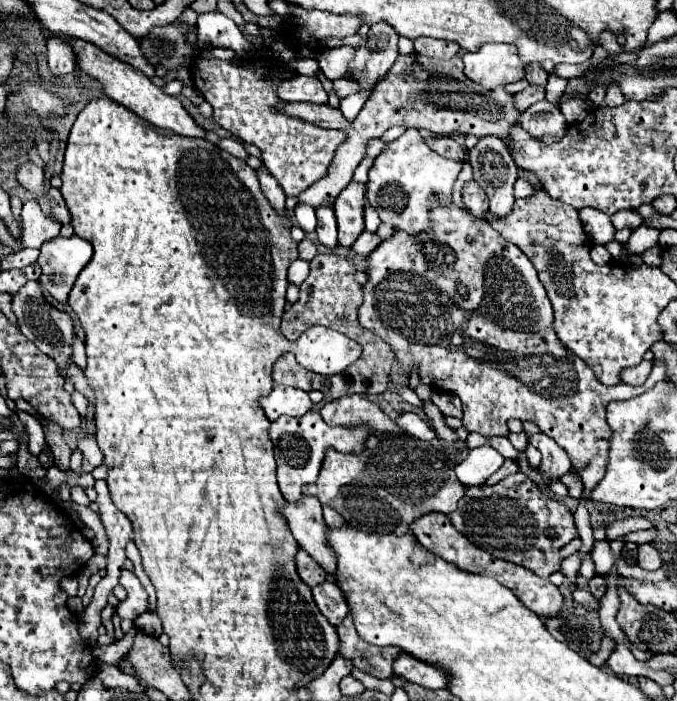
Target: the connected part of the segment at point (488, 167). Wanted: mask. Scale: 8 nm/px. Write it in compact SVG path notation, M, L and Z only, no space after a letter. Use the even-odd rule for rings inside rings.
M482 137L474 149L468 151L470 165L474 169L474 181L486 191L490 199L490 213L494 217L508 217L514 207L514 183L518 179L518 167L498 137Z

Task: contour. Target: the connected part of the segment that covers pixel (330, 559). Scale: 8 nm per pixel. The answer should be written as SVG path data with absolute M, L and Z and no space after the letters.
M302 495L298 503L286 501L280 511L288 521L288 527L300 549L304 549L312 559L320 563L324 571L332 575L336 571L336 555L326 545L326 523L322 519L320 501L312 495Z

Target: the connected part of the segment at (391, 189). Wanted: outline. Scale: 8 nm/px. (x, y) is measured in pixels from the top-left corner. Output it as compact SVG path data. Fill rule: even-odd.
M406 129L404 135L388 143L384 151L374 159L374 165L370 167L366 197L376 207L384 223L390 223L394 229L404 229L410 235L418 235L428 229L430 201L444 203L452 199L452 185L460 171L462 161L436 155L416 129Z

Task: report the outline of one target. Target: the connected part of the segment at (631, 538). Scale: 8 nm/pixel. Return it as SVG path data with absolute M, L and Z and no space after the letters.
M654 528L631 532L623 537L625 542L634 542L637 545L651 543L656 538L657 531Z

